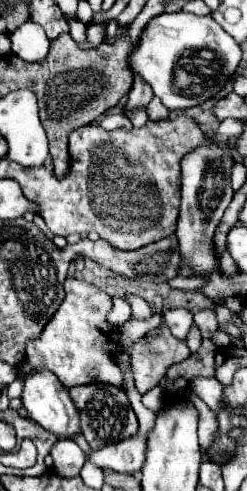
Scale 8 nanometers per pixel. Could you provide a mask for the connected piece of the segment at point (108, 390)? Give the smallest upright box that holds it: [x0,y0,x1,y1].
[68,383,138,449]

